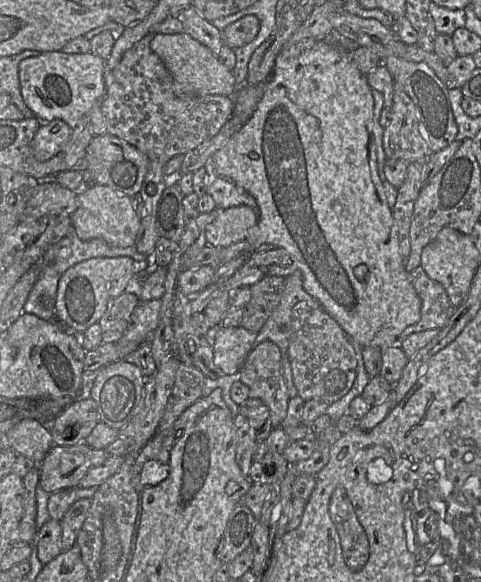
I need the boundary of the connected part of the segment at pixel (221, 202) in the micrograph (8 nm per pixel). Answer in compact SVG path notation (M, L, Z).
M212 175L206 193L213 197L217 209L247 205L258 213L257 203L253 196L238 188L234 182L226 178Z

